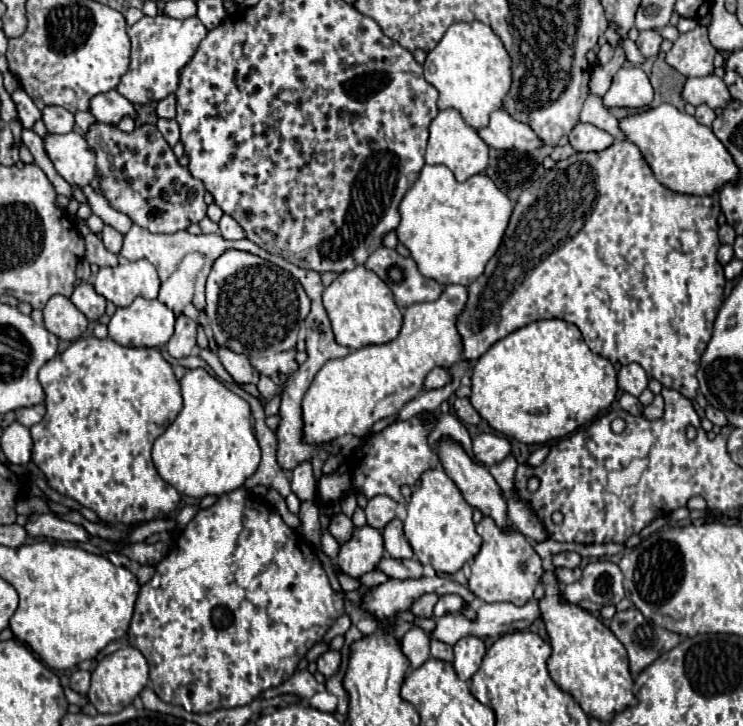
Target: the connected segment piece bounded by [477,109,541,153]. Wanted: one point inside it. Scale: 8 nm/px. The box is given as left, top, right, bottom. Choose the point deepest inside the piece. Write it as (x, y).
(502, 132)

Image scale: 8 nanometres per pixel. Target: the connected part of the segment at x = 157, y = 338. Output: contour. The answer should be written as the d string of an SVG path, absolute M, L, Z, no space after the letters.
M137 297L129 307L117 307L107 331L125 347L159 347L171 339L173 325L175 315L161 301Z

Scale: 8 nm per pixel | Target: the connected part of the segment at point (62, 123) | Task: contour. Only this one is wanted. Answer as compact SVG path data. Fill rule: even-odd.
M47 105L47 109L41 111L41 121L45 123L49 133L69 133L75 125L73 115L57 105Z

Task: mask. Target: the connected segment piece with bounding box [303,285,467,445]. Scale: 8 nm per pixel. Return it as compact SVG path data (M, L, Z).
M447 285L439 299L415 303L405 309L397 339L385 345L367 345L347 357L327 361L303 397L305 441L321 445L343 435L365 437L373 423L399 413L407 401L421 393L423 381L431 369L451 369L461 359L463 343L457 331L457 317L463 313L465 303L467 287Z

